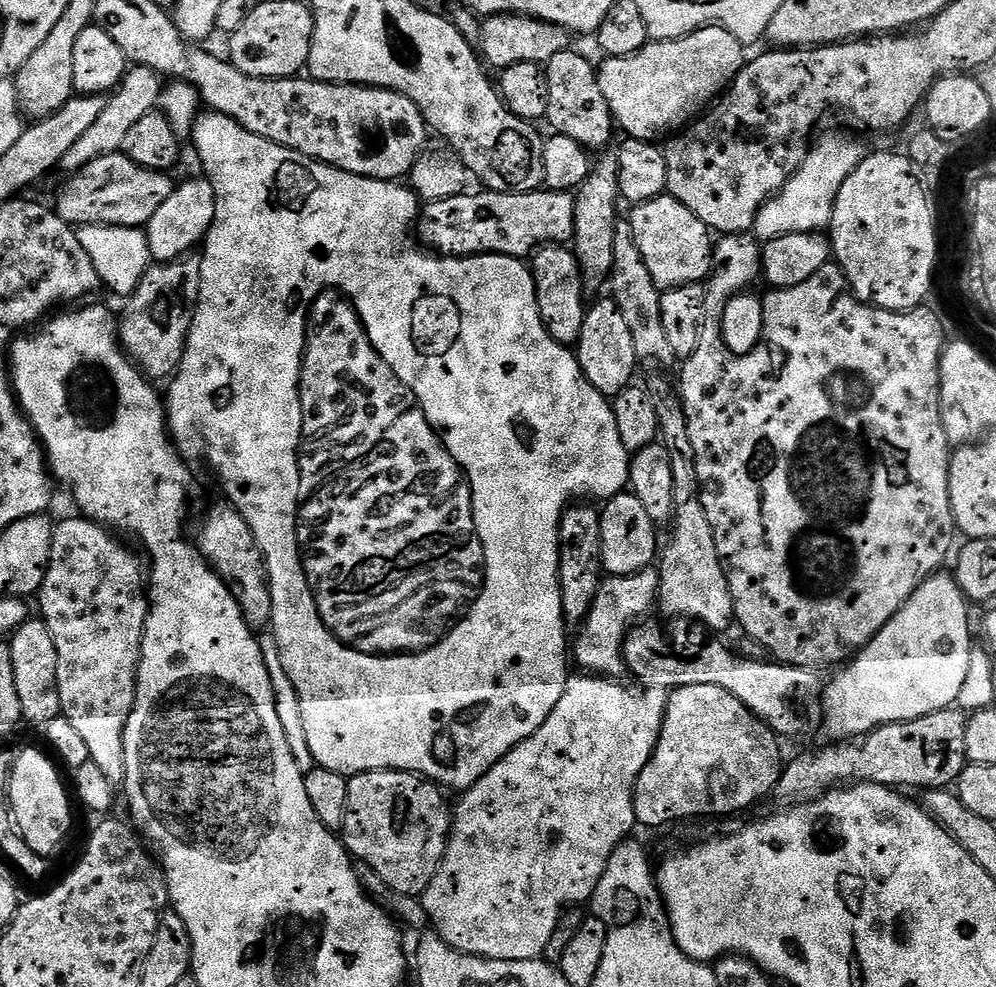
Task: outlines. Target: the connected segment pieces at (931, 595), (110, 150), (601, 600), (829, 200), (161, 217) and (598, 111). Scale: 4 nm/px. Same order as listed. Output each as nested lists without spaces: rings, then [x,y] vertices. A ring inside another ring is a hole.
[[[941,570],[929,580],[922,581],[902,610],[898,610],[898,614],[878,630],[876,637],[839,669],[841,672],[829,684],[827,681],[823,685],[822,724],[824,720],[824,732],[829,741],[848,742],[853,738],[863,738],[884,724],[917,720],[956,704],[962,682],[966,682],[966,670],[970,670],[974,643],[972,628],[968,625],[970,601],[958,586],[955,575],[948,573],[947,576],[946,573]]]
[[[139,66],[129,67],[124,73],[123,80],[120,81],[120,87],[115,89],[114,95],[107,99],[102,114],[98,114],[98,118],[95,119],[94,126],[90,126],[90,130],[86,130],[86,134],[82,134],[82,138],[78,138],[78,142],[74,142],[74,146],[70,146],[70,150],[64,155],[63,167],[68,170],[83,168],[94,158],[120,152],[126,142],[126,133],[139,119],[146,118],[146,114],[157,111],[161,100],[162,77],[160,73]]]
[[[649,566],[629,576],[608,576],[601,579],[600,589],[592,603],[590,614],[579,625],[577,634],[574,636],[574,660],[581,664],[583,671],[588,674],[595,674],[605,678],[620,678],[625,675],[624,666],[624,639],[628,636],[630,629],[641,619],[643,612],[648,612],[657,603],[660,594],[660,569],[656,566]]]
[[[828,132],[822,136],[809,147],[808,157],[784,189],[761,210],[758,217],[758,236],[761,241],[767,242],[786,234],[824,232],[831,225],[838,190],[842,190],[842,182],[846,182],[849,174],[863,162],[866,148],[854,137],[843,136],[840,132]]]
[[[197,174],[193,180],[184,180],[181,184],[179,181],[173,187],[170,198],[166,198],[162,206],[158,206],[154,218],[150,218],[146,226],[153,261],[158,264],[168,264],[199,249],[214,222],[215,213],[216,191],[207,176]]]
[[[569,50],[554,54],[554,58],[548,60],[544,73],[548,87],[546,124],[552,127],[551,131],[558,136],[574,138],[574,142],[589,150],[607,149],[612,140],[614,113],[609,93],[600,82],[597,65],[592,65],[582,53]]]

